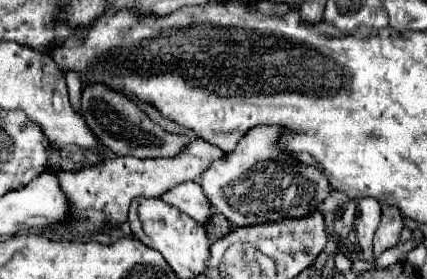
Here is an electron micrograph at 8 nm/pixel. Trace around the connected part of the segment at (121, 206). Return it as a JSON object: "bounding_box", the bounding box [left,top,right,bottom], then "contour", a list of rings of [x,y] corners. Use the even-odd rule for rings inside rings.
{"bounding_box":[55,138,223,232],"contour":[[[197,138],[191,140],[189,146],[185,146],[175,158],[157,158],[157,160],[137,160],[133,156],[117,156],[117,158],[105,158],[101,164],[91,166],[91,168],[81,168],[75,172],[59,172],[61,188],[69,198],[71,204],[71,214],[73,214],[73,224],[69,226],[57,226],[55,230],[59,232],[103,232],[103,230],[113,230],[117,228],[117,222],[123,224],[127,222],[127,210],[133,198],[145,196],[145,198],[159,198],[167,190],[189,182],[197,180],[209,166],[211,162],[223,158],[223,152]]]}

